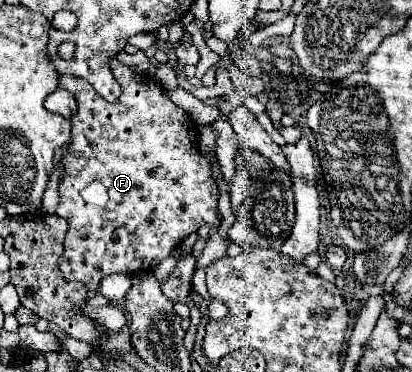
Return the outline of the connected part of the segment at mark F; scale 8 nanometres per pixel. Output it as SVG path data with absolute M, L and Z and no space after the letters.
M117 58L109 60L109 68L115 76L115 80L121 84L123 88L123 94L119 98L119 102L111 104L107 100L101 100L101 96L97 96L97 92L93 92L93 88L89 84L85 84L85 80L81 78L75 78L75 76L67 76L67 74L59 74L59 88L65 88L69 90L71 94L75 94L75 100L77 100L77 114L73 114L71 118L71 144L69 144L69 154L67 158L63 160L63 166L65 166L65 178L63 182L59 184L59 196L61 196L61 202L59 202L59 208L57 208L57 214L61 218L65 218L69 222L69 230L67 230L67 236L65 236L65 244L63 244L63 254L59 258L59 268L63 272L63 276L67 280L77 280L81 284L85 284L85 288L93 294L99 294L99 286L101 286L101 280L109 274L135 274L135 272L141 272L141 270L151 270L151 264L153 262L161 262L165 260L173 248L177 248L185 236L189 236L191 232L197 232L199 226L203 224L209 224L209 226L215 226L217 220L219 220L219 208L217 208L217 198L219 198L219 190L211 178L211 164L209 160L201 154L199 150L199 130L195 126L195 122L191 120L191 116L175 106L169 96L165 94L165 88L159 86L159 82L155 78L151 78L149 74L143 76L143 74L137 74L133 72L129 66L121 64Z

